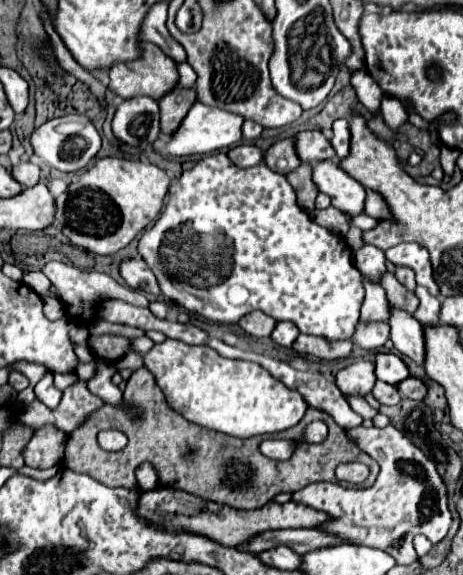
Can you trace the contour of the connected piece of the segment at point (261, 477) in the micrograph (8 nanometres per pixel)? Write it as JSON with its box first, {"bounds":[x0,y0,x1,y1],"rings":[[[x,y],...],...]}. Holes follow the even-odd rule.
{"bounds":[66,368,378,510],"rings":[[[138,368],[124,390],[124,402],[130,406],[136,406],[142,410],[142,416],[132,416],[130,412],[122,410],[120,406],[104,406],[84,422],[74,434],[68,438],[66,446],[66,466],[88,474],[102,482],[104,486],[136,486],[134,470],[138,464],[152,460],[152,464],[158,470],[158,482],[170,488],[186,490],[190,494],[208,498],[212,502],[220,502],[226,506],[232,506],[236,510],[254,510],[264,504],[268,504],[276,494],[280,492],[296,492],[302,486],[308,486],[312,482],[338,482],[334,476],[334,470],[342,462],[364,462],[370,468],[370,476],[360,484],[362,488],[368,488],[374,484],[378,476],[378,462],[370,458],[364,450],[356,446],[352,438],[348,438],[346,430],[342,430],[330,414],[318,408],[308,408],[306,416],[296,424],[292,430],[304,430],[312,420],[324,420],[328,424],[328,438],[320,444],[308,444],[304,440],[296,442],[294,454],[290,460],[278,462],[272,458],[266,458],[260,452],[262,436],[254,438],[232,438],[228,434],[220,434],[208,428],[202,428],[198,424],[188,422],[182,418],[176,410],[172,410],[156,384],[156,378],[148,368]],[[104,428],[120,430],[128,436],[128,444],[124,450],[118,452],[106,452],[98,446],[96,434]]]}

